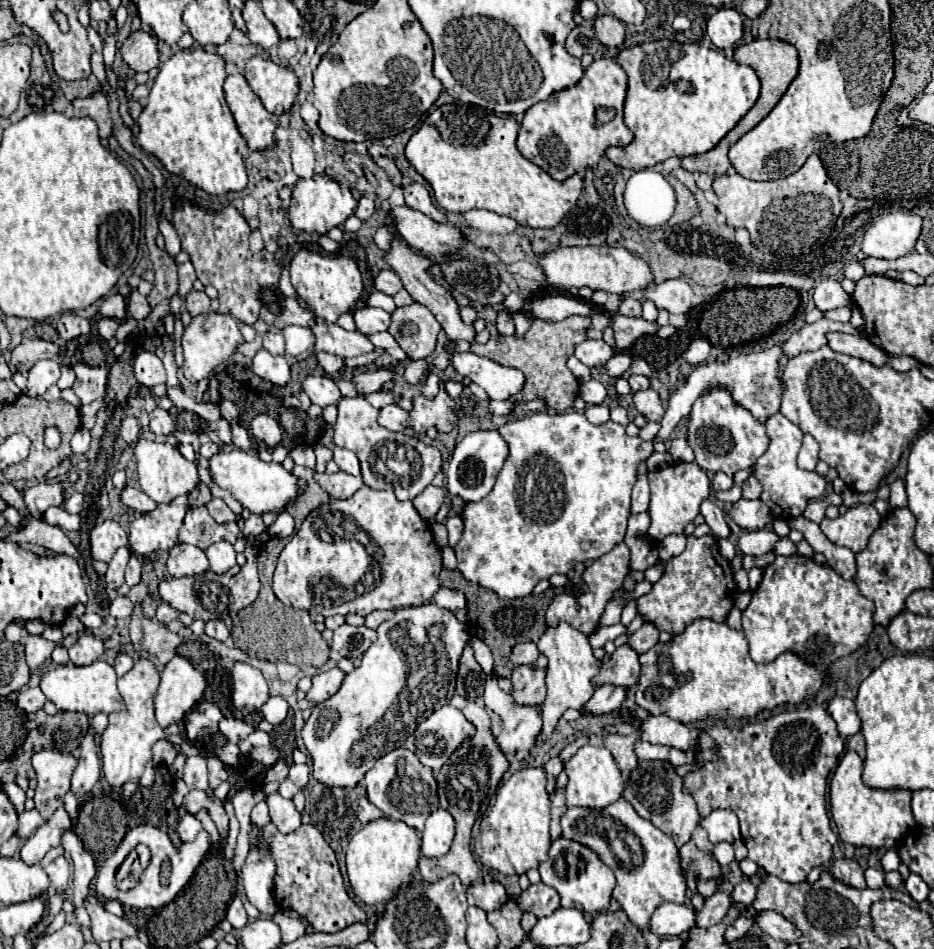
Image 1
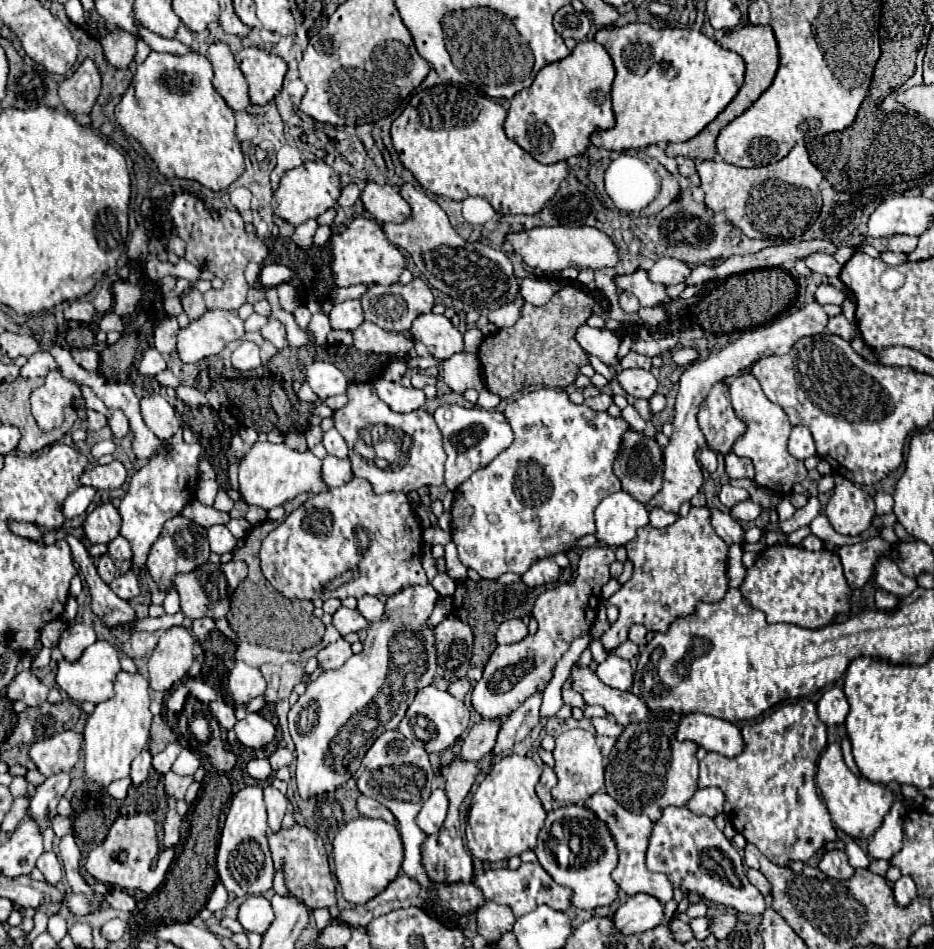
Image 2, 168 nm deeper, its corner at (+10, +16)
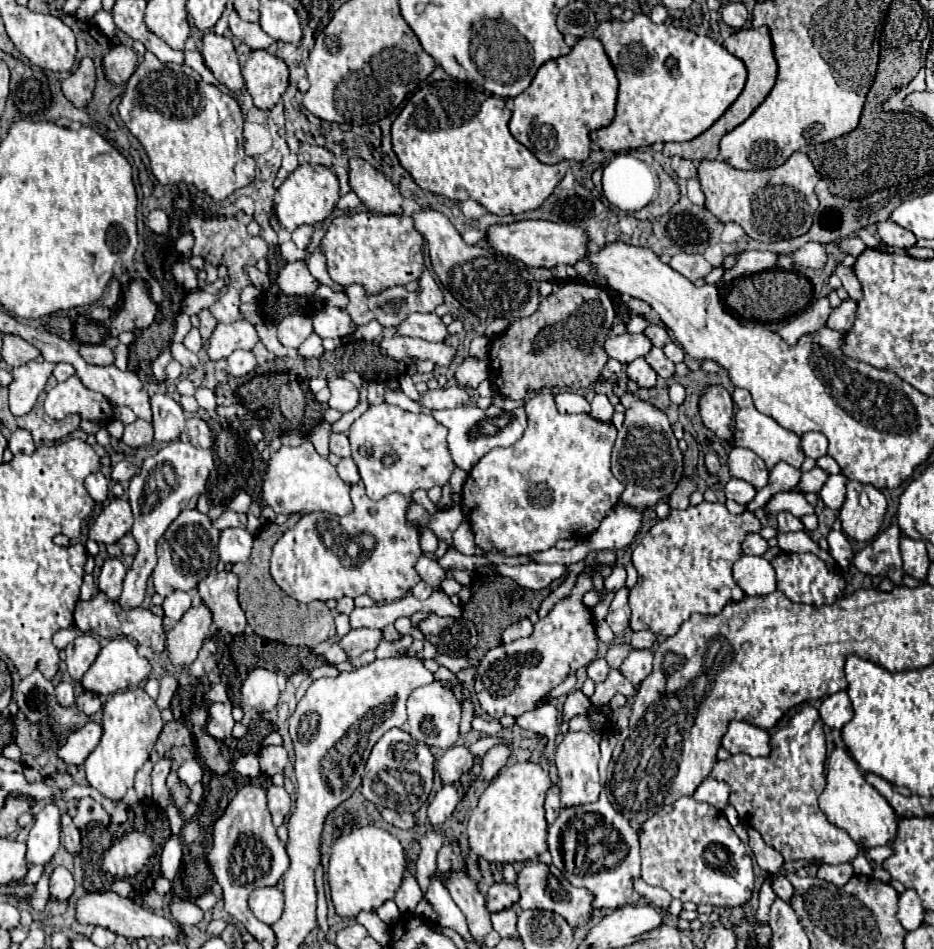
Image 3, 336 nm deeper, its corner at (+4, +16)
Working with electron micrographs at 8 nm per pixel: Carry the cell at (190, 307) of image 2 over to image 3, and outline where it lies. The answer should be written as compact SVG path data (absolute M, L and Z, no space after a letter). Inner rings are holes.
M203 308L201 312L199 312L199 330L201 330L201 336L203 336L203 340L207 340L209 336L211 336L211 332L213 332L213 328L215 328L215 324L217 324L217 320L213 318L213 314L207 310L207 308Z

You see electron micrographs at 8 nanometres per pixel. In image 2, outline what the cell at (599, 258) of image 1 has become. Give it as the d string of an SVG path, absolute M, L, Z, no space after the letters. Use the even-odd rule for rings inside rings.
M543 226L543 228L531 228L523 232L507 234L505 238L513 252L523 258L523 262L531 268L539 268L543 272L561 272L569 266L583 270L583 268L603 268L603 266L615 266L617 262L617 250L607 234L603 234L597 228L589 226Z

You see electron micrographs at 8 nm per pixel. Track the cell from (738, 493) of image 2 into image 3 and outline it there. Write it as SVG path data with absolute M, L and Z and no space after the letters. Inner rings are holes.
M731 478L731 480L727 482L727 486L725 486L725 494L727 494L729 500L735 500L735 502L739 502L739 504L749 504L749 502L755 498L757 490L755 490L749 482L745 482L745 480Z

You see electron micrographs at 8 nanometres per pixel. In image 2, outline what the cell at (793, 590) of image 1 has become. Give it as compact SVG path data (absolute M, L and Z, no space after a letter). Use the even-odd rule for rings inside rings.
M793 544L767 546L759 552L739 590L753 608L765 612L771 624L789 622L803 628L823 628L833 622L837 614L849 612L851 608L851 588L843 576L841 560L827 548L809 552Z

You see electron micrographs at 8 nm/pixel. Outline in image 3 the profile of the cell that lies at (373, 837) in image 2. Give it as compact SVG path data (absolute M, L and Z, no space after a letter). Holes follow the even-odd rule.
M369 824L353 830L351 834L337 838L331 848L331 862L329 862L329 886L331 886L331 898L337 914L343 918L355 918L361 910L377 910L383 902L395 896L397 888L401 886L405 866L407 866L407 860L405 860L405 850L401 842L385 828Z

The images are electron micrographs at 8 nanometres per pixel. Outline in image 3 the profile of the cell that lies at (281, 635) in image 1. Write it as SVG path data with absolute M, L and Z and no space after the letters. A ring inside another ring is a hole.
M265 524L253 542L253 552L247 562L233 564L233 572L239 576L239 604L247 616L247 624L253 628L253 632L261 638L275 640L287 646L307 646L313 648L319 642L325 642L327 638L335 636L335 624L329 608L325 602L313 602L313 604L301 604L281 592L281 588L275 584L275 580L269 574L269 556L273 544L283 534L283 528L279 524Z

